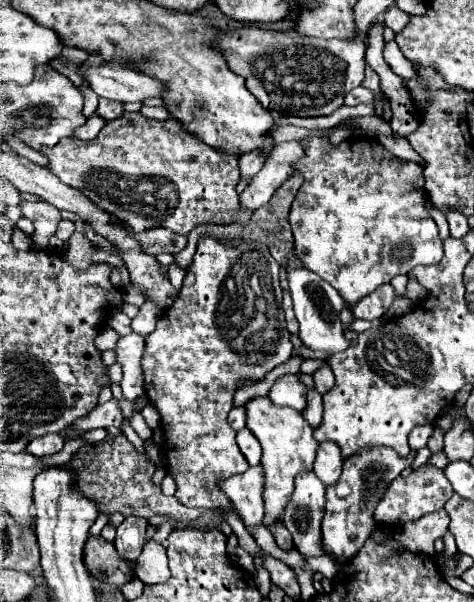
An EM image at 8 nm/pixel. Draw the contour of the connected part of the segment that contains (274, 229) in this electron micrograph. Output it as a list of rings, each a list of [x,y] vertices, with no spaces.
[[[294,174],[290,176],[272,196],[272,200],[268,202],[268,206],[264,204],[260,210],[256,210],[250,220],[246,224],[238,224],[238,222],[232,222],[232,224],[214,224],[214,222],[208,222],[206,224],[201,224],[194,228],[190,234],[188,234],[188,246],[178,252],[174,256],[174,260],[186,268],[188,262],[192,262],[192,256],[194,256],[194,250],[196,250],[196,242],[198,238],[202,236],[216,236],[216,238],[222,238],[222,240],[258,240],[266,246],[270,246],[270,254],[276,258],[276,262],[280,266],[286,268],[286,272],[290,274],[292,270],[298,270],[302,268],[302,260],[298,260],[298,256],[294,254],[294,238],[292,238],[292,230],[290,230],[290,222],[288,222],[288,212],[290,212],[290,204],[294,202],[294,196],[298,192],[298,186],[302,184],[302,176]]]

